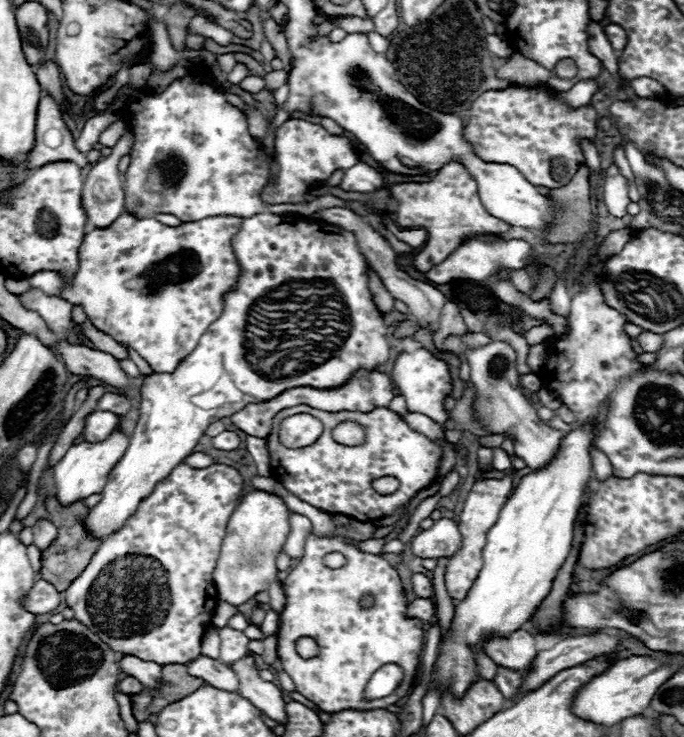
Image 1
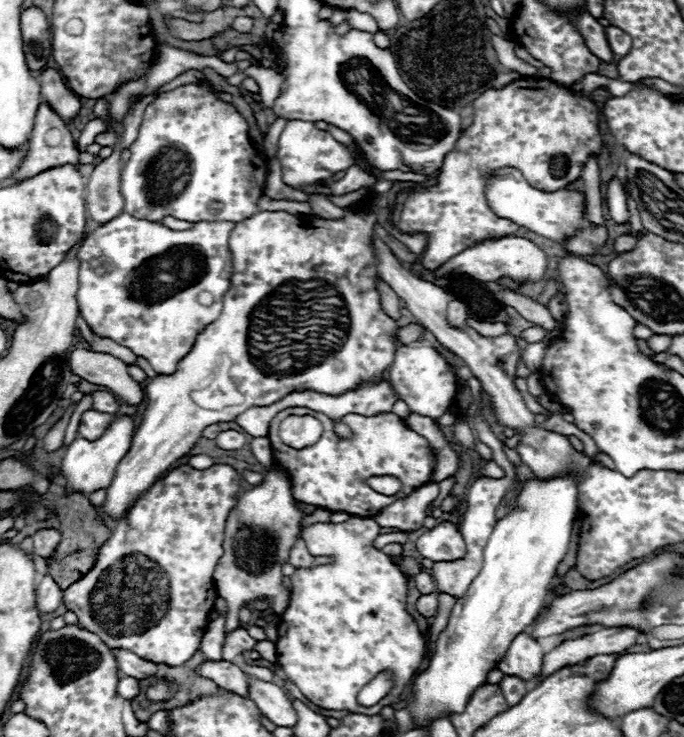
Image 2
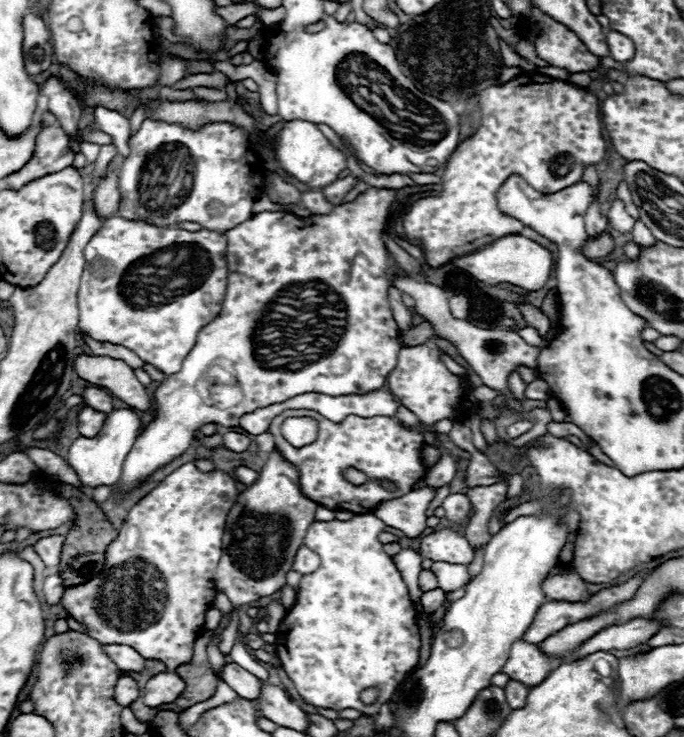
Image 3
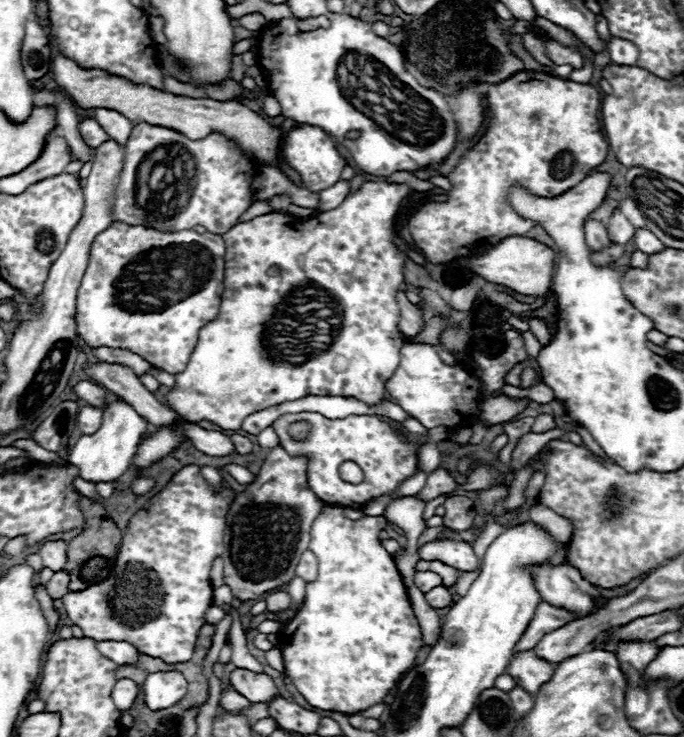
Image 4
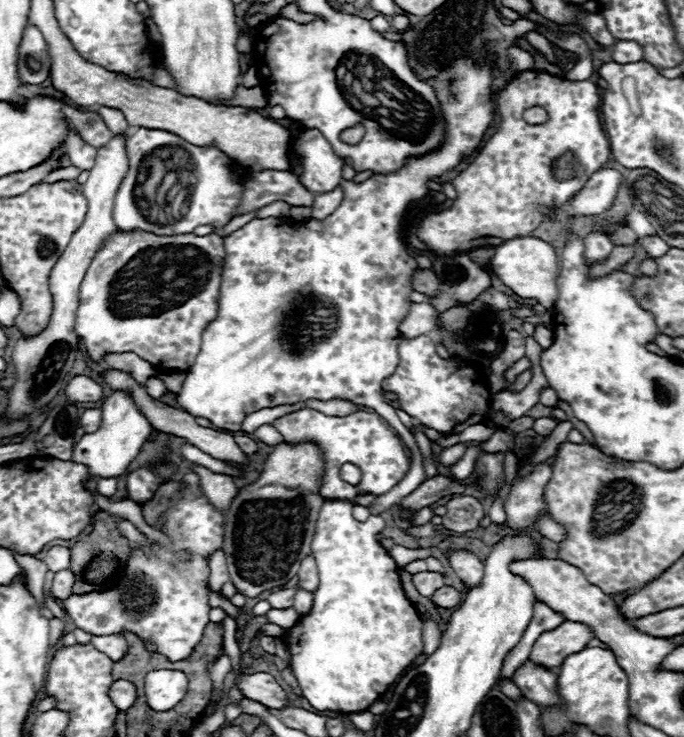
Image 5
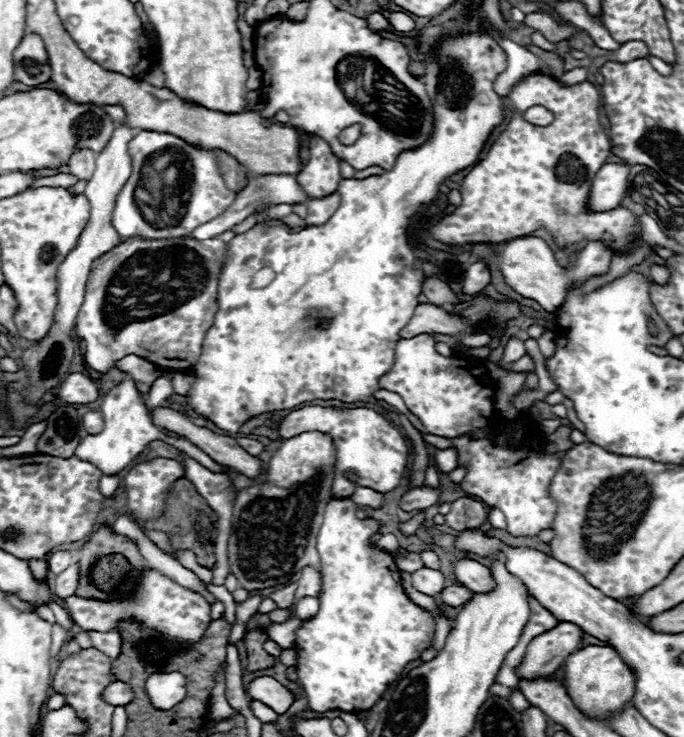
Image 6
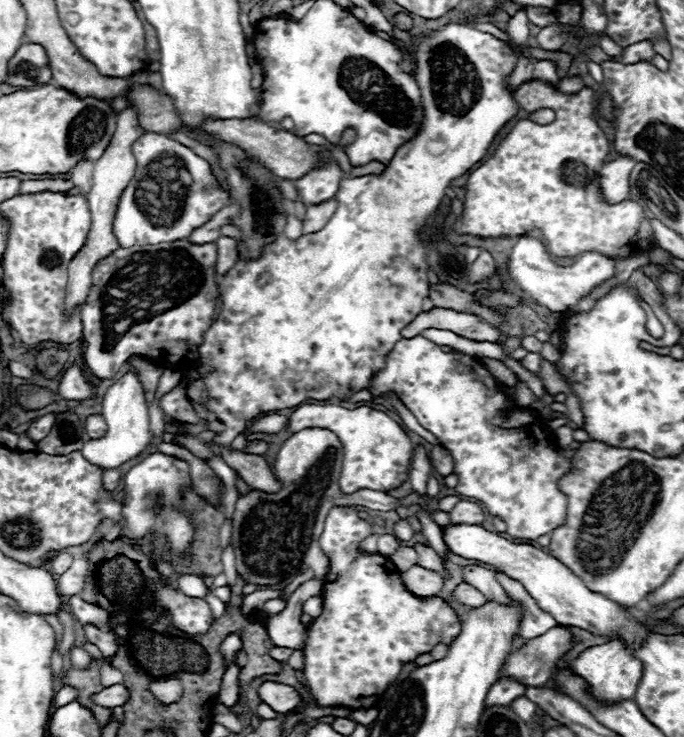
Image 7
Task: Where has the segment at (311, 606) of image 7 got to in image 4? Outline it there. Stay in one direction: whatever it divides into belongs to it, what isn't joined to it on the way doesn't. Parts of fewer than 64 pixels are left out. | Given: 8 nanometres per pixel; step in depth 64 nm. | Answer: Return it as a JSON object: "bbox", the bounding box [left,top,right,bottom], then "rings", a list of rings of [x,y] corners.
{"bbox":[288,576,306,608],"rings":[[[294,576],[294,580],[290,580],[288,584],[288,592],[292,596],[292,602],[296,604],[296,608],[302,608],[304,600],[306,600],[306,586],[304,586],[304,580]]]}

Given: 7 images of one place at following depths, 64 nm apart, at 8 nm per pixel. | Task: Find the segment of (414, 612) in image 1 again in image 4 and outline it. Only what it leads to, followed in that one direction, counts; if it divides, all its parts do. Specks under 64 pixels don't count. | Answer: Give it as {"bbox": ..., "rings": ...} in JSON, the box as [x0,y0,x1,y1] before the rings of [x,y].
{"bbox":[426,586,454,608],"rings":[[[438,586],[438,588],[434,588],[434,590],[430,590],[430,592],[426,594],[426,602],[428,602],[432,608],[446,608],[446,606],[454,604],[454,594],[452,594],[448,588]]]}

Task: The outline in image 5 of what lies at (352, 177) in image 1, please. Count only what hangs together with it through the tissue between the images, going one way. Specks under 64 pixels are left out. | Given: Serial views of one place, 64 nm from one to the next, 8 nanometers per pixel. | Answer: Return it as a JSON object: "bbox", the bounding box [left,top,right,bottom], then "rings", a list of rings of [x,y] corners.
{"bbox":[310,188,342,220],"rings":[[[334,188],[334,192],[326,192],[326,194],[316,194],[314,196],[314,204],[310,206],[310,220],[324,220],[326,216],[330,216],[342,202],[342,188]]]}

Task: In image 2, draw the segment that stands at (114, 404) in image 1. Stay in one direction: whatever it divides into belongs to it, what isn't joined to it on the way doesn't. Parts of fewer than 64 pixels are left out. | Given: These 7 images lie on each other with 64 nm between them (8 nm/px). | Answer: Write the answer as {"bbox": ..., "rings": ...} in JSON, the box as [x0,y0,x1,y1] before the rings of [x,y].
{"bbox":[92,390,118,414],"rings":[[[96,390],[92,392],[92,408],[98,412],[108,412],[108,414],[116,414],[118,412],[118,400],[114,394],[104,392],[104,390]]]}

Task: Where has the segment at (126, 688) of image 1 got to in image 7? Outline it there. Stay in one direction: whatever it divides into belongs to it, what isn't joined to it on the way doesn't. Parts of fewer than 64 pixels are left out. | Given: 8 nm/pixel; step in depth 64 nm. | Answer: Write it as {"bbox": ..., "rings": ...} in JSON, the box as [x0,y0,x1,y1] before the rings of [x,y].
{"bbox":[92,684,130,708],"rings":[[[114,684],[114,686],[108,686],[104,690],[100,690],[98,694],[92,696],[92,700],[102,706],[102,708],[116,708],[116,706],[122,706],[126,700],[130,698],[128,690],[120,684]]]}

